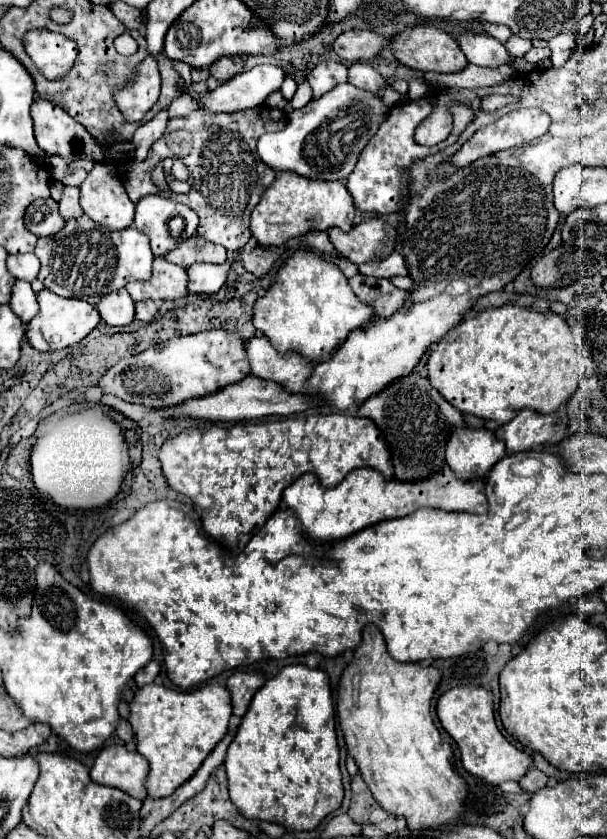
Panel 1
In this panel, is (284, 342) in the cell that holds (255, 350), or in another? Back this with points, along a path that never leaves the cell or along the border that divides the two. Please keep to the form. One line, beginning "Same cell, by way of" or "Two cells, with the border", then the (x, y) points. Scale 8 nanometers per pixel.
Two cells, with the border (263, 336), (267, 337), (267, 340), (270, 340), (270, 343), (283, 356), (302, 356), (303, 360), (307, 360), (313, 366)

